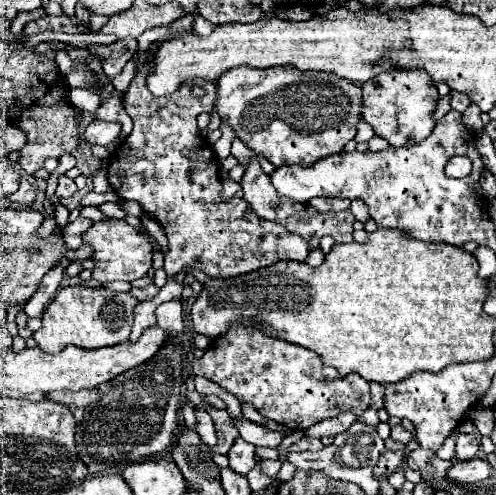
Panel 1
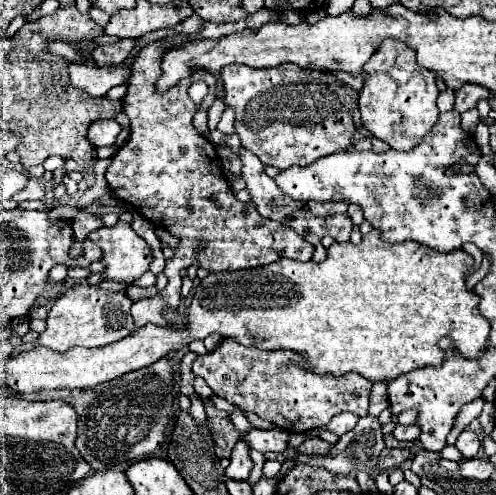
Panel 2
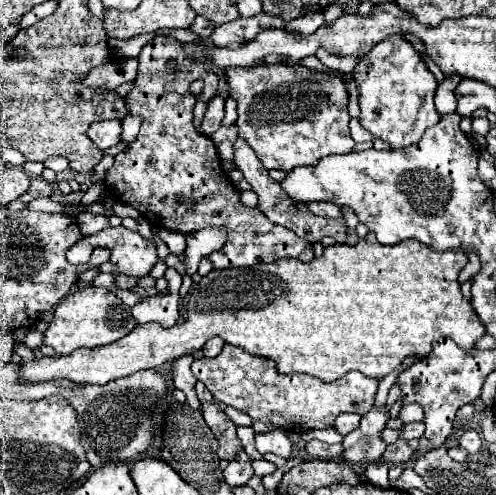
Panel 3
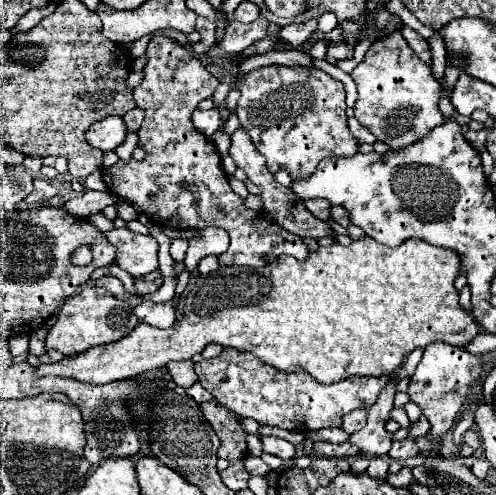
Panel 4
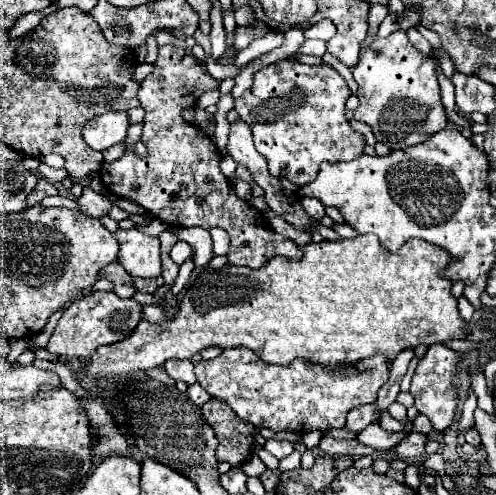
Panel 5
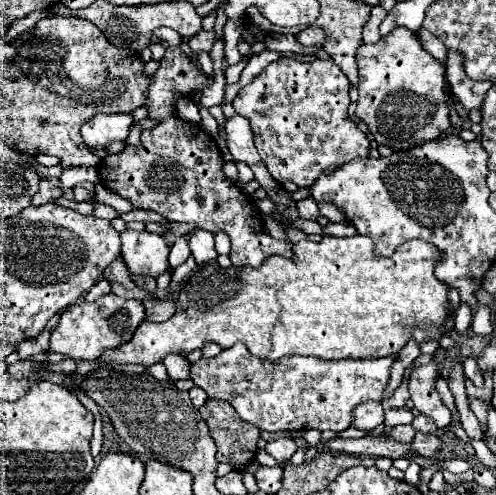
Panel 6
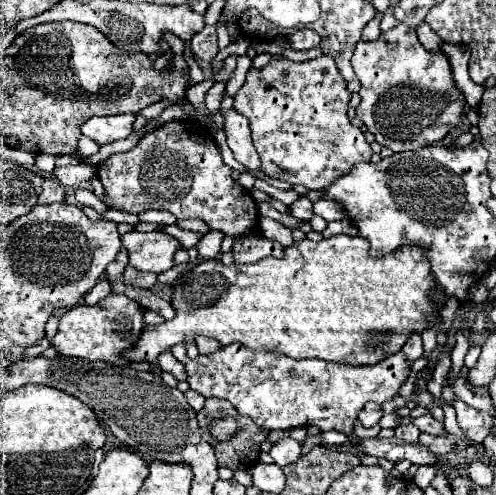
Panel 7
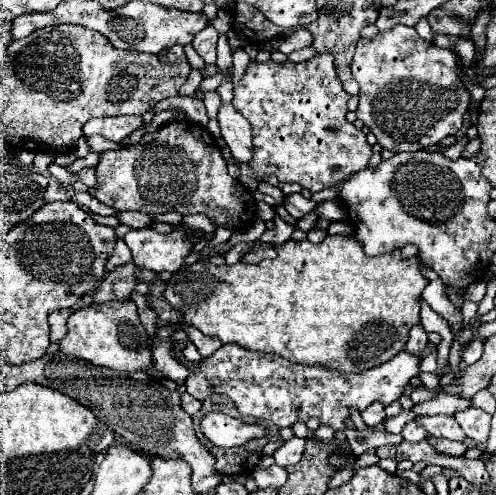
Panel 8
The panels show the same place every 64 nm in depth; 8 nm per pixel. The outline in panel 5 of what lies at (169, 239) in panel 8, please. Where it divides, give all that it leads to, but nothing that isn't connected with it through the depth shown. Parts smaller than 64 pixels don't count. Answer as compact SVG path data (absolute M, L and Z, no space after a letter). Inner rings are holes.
M118 230L116 240L120 242L118 262L126 268L130 276L156 278L162 272L160 260L160 240L146 236L138 230Z

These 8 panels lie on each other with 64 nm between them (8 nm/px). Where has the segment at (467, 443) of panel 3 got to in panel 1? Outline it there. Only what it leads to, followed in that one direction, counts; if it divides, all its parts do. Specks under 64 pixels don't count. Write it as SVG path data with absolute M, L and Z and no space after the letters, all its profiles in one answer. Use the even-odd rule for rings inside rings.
M458 434L456 438L456 458L458 460L472 460L480 450L480 440L476 434Z

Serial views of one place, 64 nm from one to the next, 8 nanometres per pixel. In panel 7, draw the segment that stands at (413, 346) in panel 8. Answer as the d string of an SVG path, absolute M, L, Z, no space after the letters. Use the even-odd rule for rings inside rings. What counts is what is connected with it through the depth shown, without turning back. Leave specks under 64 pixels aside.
M414 332L408 342L404 344L402 352L408 356L408 360L418 360L422 354L424 354L424 348L422 348L422 336L418 332Z

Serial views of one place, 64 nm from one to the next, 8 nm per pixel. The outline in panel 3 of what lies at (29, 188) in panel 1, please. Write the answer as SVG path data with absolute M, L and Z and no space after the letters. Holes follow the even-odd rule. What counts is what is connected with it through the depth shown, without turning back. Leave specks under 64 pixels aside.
M34 178L30 190L22 196L22 200L24 200L24 202L32 202L32 200L36 200L36 198L52 196L52 194L54 194L54 188L50 186L50 182L46 182L46 180L42 180L42 178Z

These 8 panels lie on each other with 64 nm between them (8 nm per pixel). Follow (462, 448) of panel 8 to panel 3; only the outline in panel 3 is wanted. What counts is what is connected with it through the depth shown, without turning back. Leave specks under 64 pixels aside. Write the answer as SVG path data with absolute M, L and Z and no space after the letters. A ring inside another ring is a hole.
M398 440L398 442L394 442L394 444L390 444L386 448L382 460L386 464L406 464L406 462L410 462L410 458L412 458L414 452L416 450L406 440Z

